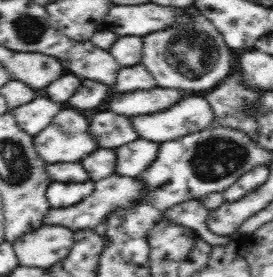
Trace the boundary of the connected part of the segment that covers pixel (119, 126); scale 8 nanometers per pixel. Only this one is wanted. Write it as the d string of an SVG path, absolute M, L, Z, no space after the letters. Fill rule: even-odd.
M114 112L94 114L90 132L102 148L118 148L139 139L130 120Z

